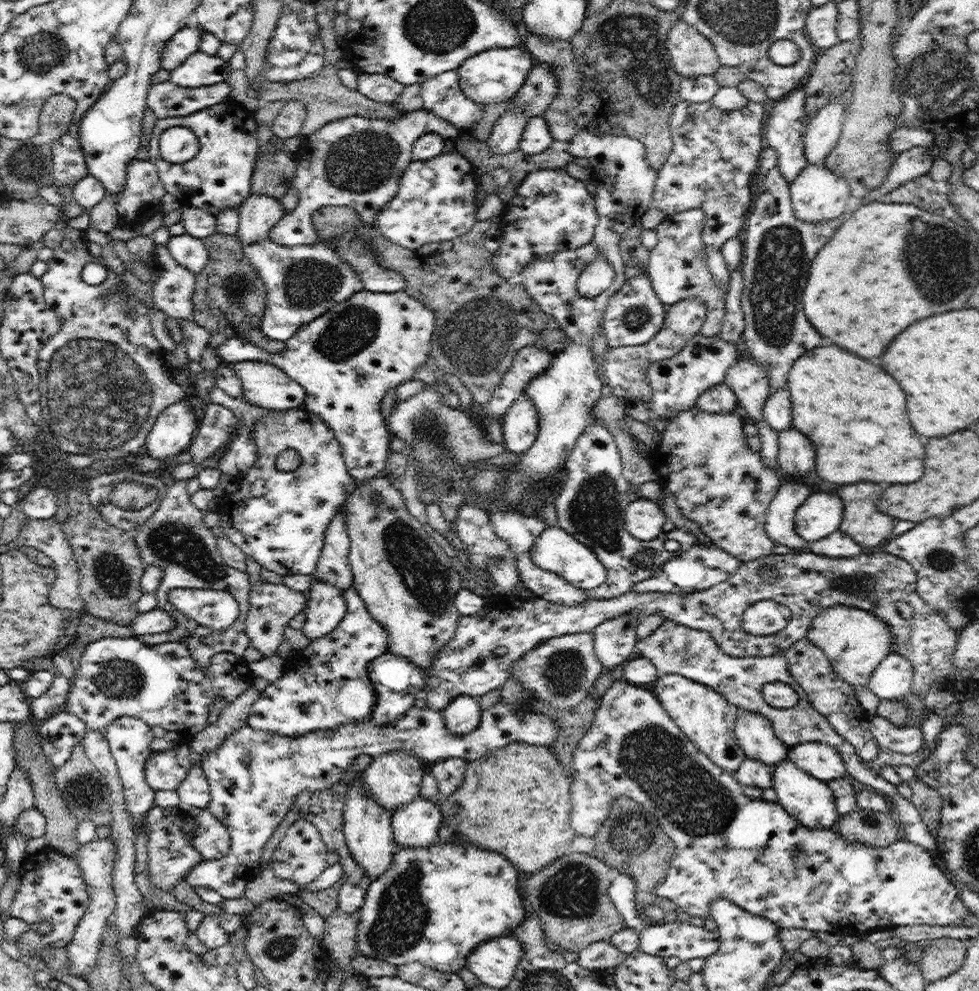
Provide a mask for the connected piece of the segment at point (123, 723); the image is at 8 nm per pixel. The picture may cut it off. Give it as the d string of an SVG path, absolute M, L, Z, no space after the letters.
M134 716L113 718L106 728L105 738L117 764L118 775L120 775L124 791L126 811L130 811L130 815L132 815L134 830L138 830L141 824L144 824L146 813L155 805L156 791L154 788L150 788L145 776L146 759L152 755L151 742L154 737L155 733L150 725Z

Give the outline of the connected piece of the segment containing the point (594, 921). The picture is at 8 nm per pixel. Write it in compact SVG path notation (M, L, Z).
M570 852L564 854L562 858L558 858L556 862L552 862L550 866L546 866L542 872L534 874L532 878L526 880L526 898L530 902L530 906L540 920L544 936L549 944L554 944L559 952L580 952L583 948L593 942L600 940L609 940L625 927L625 921L617 912L614 904L608 896L608 888L614 872L606 863L599 860L594 854L581 852Z

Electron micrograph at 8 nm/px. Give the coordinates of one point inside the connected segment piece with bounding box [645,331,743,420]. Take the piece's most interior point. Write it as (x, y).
(677, 382)

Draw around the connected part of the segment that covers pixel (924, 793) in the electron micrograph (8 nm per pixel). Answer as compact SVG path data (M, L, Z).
M917 777L908 780L908 784L912 788L910 802L914 804L920 817L928 825L928 830L936 838L936 831L940 827L940 818L942 817L941 808L944 802L942 796L937 790L918 780Z

